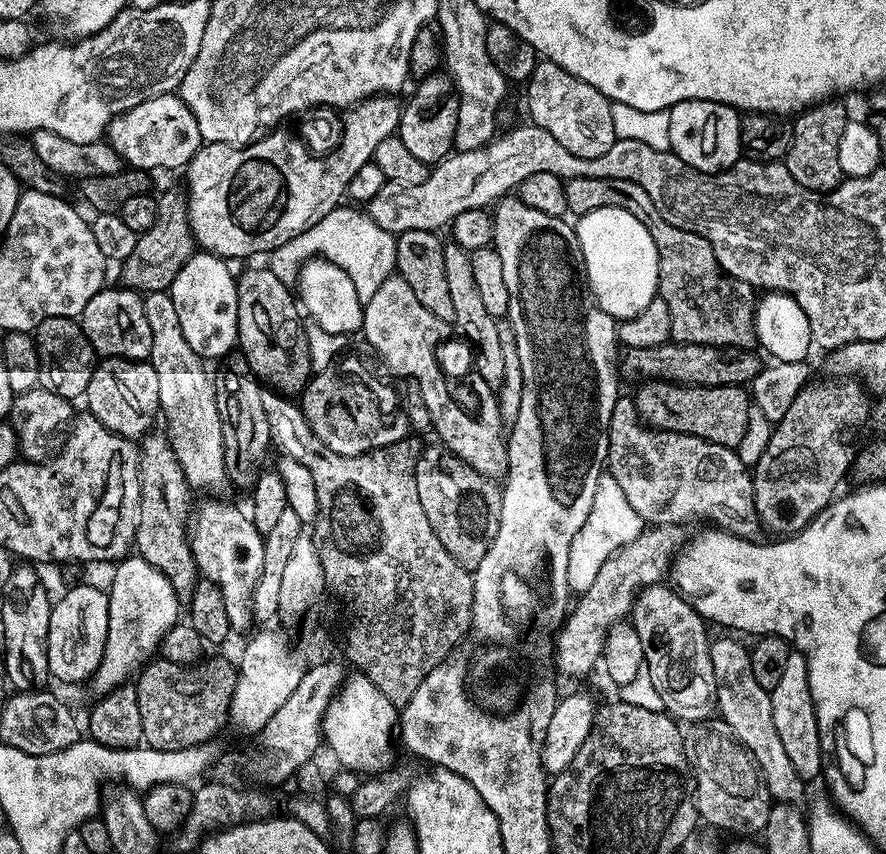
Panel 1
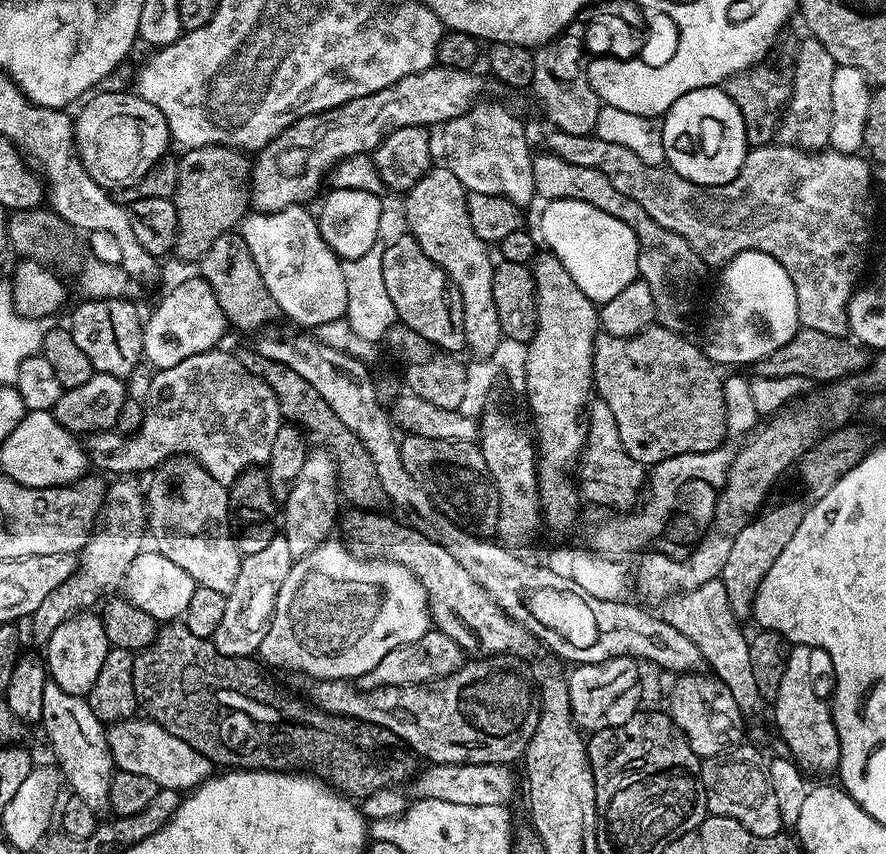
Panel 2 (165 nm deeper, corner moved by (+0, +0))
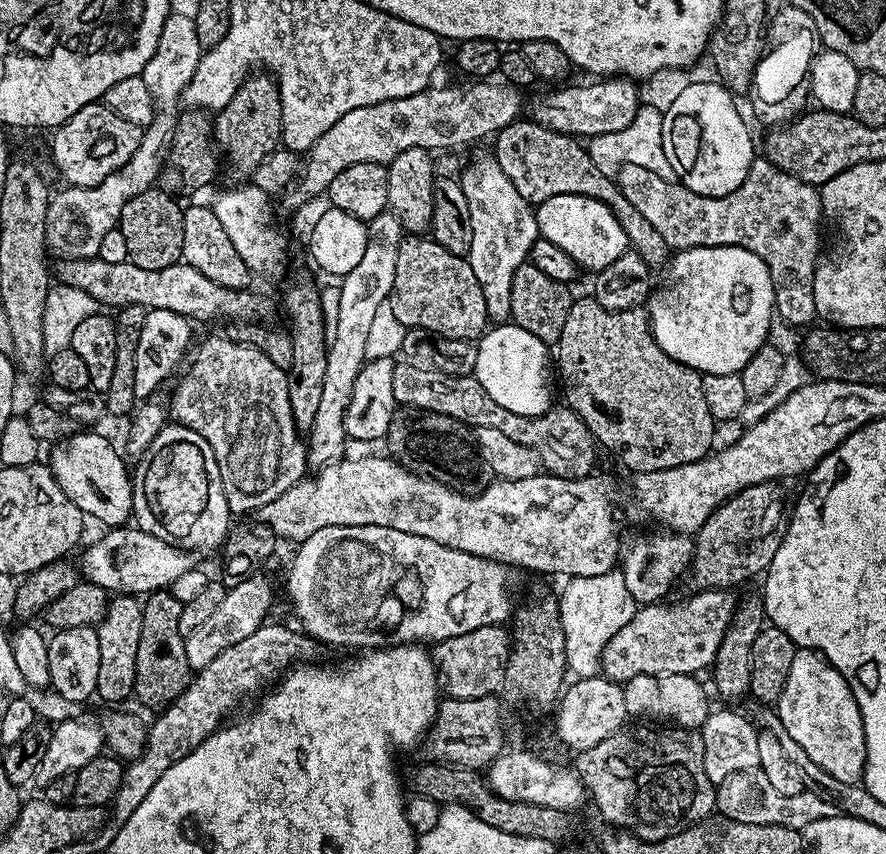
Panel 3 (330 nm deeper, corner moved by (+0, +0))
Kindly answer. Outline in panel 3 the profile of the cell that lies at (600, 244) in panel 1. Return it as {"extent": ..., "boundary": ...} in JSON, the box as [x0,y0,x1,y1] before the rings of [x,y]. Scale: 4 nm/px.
{"extent":[535,194,629,273],"boundary":[[[558,194],[542,202],[535,209],[535,214],[539,235],[554,242],[554,246],[566,250],[566,254],[574,258],[576,265],[581,269],[589,268],[589,273],[601,272],[606,266],[610,266],[610,262],[614,262],[614,258],[629,251],[626,230],[622,230],[616,215],[605,204],[589,196]]]}

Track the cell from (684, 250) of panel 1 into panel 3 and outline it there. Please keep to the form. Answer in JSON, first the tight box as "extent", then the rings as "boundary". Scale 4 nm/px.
{"extent":[494,118,670,266],"boundary":[[[521,118],[497,132],[494,143],[494,155],[503,173],[531,205],[539,206],[558,194],[594,198],[616,215],[622,230],[626,230],[631,251],[642,254],[649,266],[669,263],[670,249],[662,234],[658,234],[658,230],[654,230],[654,226],[650,226],[650,222],[638,214],[635,206],[622,194],[619,183],[594,166],[594,158],[590,158],[587,147],[577,137],[556,133],[544,125],[533,123],[531,119]]]}

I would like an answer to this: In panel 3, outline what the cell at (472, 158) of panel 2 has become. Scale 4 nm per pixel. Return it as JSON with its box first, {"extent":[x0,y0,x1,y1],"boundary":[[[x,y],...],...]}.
{"extent":[458,155,540,322],"boundary":[[[495,155],[476,157],[458,179],[470,213],[471,246],[466,259],[482,289],[483,298],[486,299],[489,319],[504,322],[511,317],[510,289],[513,285],[514,272],[518,270],[518,266],[527,261],[534,242],[540,238],[535,209],[522,194],[518,193],[518,188],[503,173]]]}

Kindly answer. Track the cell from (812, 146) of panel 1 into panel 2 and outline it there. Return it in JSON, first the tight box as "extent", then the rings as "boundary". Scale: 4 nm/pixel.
{"extent":[775,39,838,152],"boundary":[[[807,39],[801,42],[800,49],[796,52],[796,69],[790,72],[792,94],[779,117],[775,139],[804,152],[818,152],[830,145],[830,122],[834,110],[830,102],[830,89],[834,87],[834,70],[838,66],[820,40]]]}

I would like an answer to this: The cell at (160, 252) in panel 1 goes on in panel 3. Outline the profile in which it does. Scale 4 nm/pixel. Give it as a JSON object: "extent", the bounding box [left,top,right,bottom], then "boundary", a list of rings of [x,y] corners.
{"extent":[212,74,283,174],"boundary":[[[249,74],[234,98],[230,98],[221,112],[215,113],[212,121],[212,135],[217,149],[221,153],[240,152],[240,168],[246,174],[252,174],[264,159],[281,147],[283,134],[280,88],[271,74]]]}

